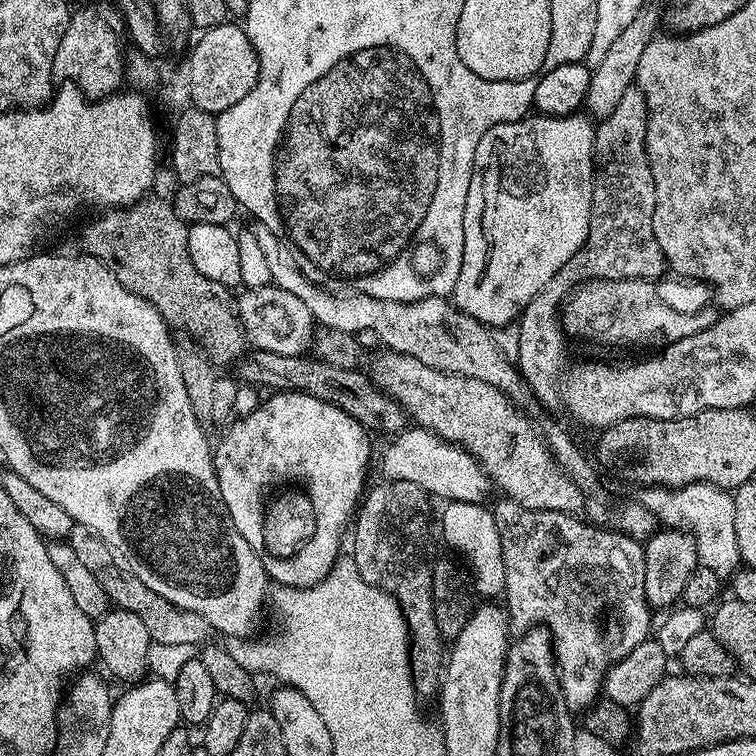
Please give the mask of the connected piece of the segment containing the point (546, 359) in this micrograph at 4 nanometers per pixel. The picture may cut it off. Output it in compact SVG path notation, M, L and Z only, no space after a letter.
M635 86L628 88L618 106L596 124L596 155L598 167L592 185L592 209L590 230L586 242L530 298L530 306L518 321L519 343L515 363L529 393L533 392L546 407L561 403L562 392L556 389L560 371L564 368L564 355L569 341L562 323L562 309L566 301L581 285L591 280L650 280L666 272L666 261L658 238L654 238L654 174L650 170L650 158L646 154L646 130L648 107L644 91Z

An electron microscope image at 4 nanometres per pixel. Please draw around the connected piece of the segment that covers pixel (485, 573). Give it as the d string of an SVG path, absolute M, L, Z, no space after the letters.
M449 500L443 507L438 512L438 532L444 535L445 542L466 565L475 595L484 596L480 598L499 597L506 586L506 566L502 562L502 538L498 538L498 526L494 522L492 508L457 500Z

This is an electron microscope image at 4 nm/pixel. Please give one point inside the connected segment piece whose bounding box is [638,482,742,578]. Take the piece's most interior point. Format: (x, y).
(704, 509)

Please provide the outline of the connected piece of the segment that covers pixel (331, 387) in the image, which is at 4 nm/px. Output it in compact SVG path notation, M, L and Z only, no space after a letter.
M259 350L251 354L252 357L249 355L239 365L241 381L244 379L248 384L257 384L260 388L272 388L268 390L276 392L301 392L327 404L338 406L372 434L385 432L385 437L392 438L402 433L406 427L404 407L394 397L386 395L383 388L376 384L367 371L338 370L338 366L330 366L312 354L283 356Z

